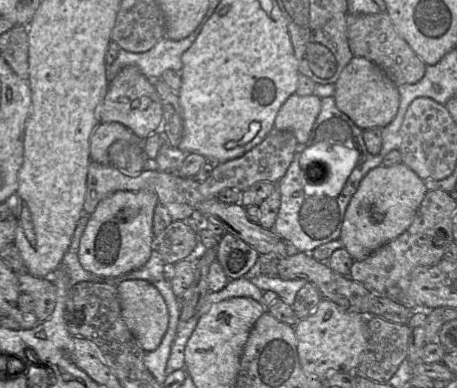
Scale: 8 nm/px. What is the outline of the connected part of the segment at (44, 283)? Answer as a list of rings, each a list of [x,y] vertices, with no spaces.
[[[28,272],[16,274],[20,294],[28,293],[35,301],[34,313],[39,322],[49,319],[56,307],[56,287],[50,276],[41,278]]]

